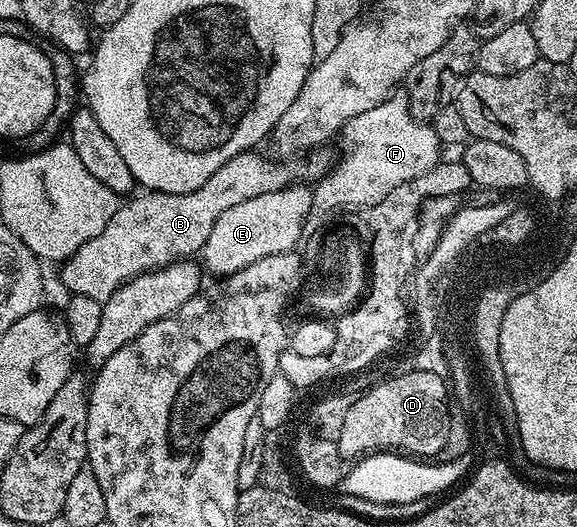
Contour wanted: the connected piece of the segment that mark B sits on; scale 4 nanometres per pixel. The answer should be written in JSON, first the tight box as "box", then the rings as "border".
{"box":[61,150,332,302],"border":[[[258,150],[241,152],[236,154],[236,158],[224,162],[224,166],[220,166],[220,170],[216,170],[200,190],[192,190],[188,194],[146,190],[141,193],[143,196],[131,195],[119,212],[112,214],[108,226],[104,226],[96,238],[88,238],[76,254],[61,261],[63,286],[67,293],[105,302],[125,280],[154,272],[183,258],[197,257],[208,242],[208,234],[212,234],[212,226],[216,226],[216,218],[220,218],[224,210],[232,210],[232,206],[240,206],[240,202],[248,198],[260,198],[260,194],[272,194],[286,188],[299,177],[307,176],[302,178],[314,182],[325,176],[332,167],[332,156],[330,160],[324,151],[311,151],[310,161],[299,168],[294,162],[265,160]]]}

